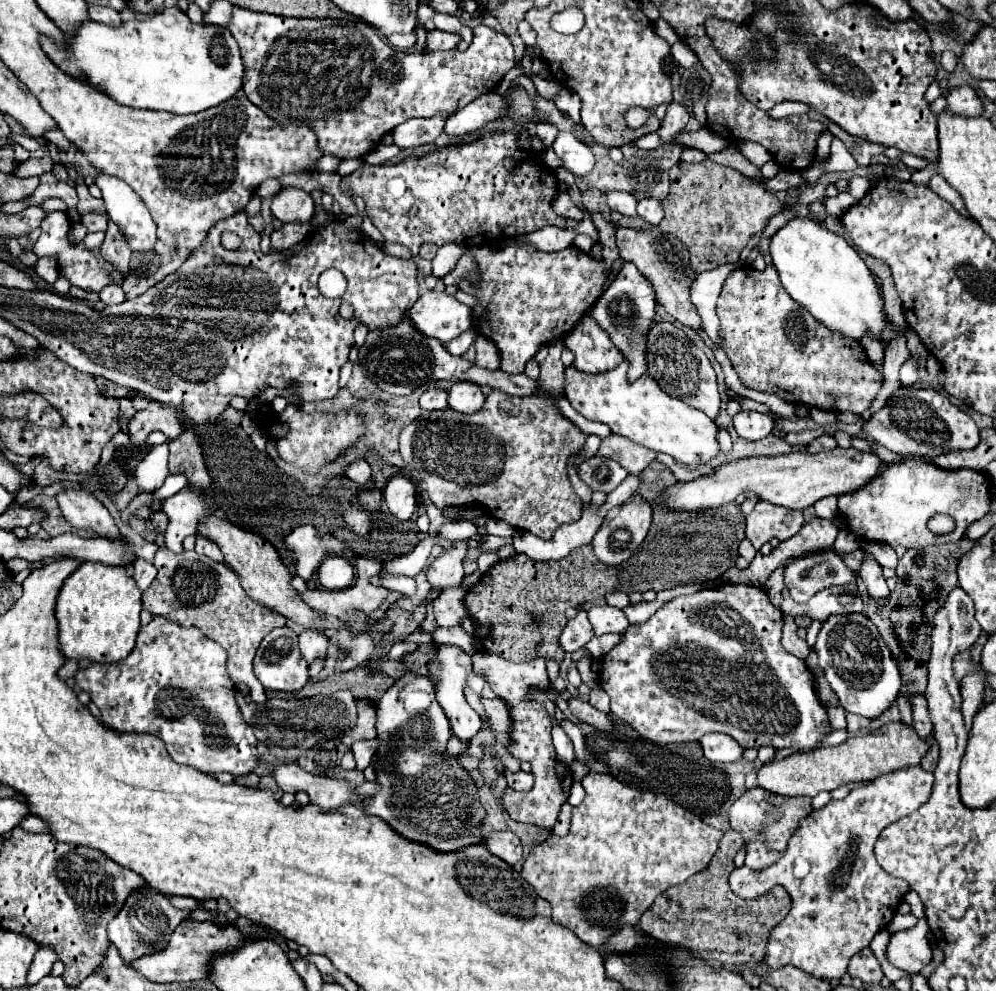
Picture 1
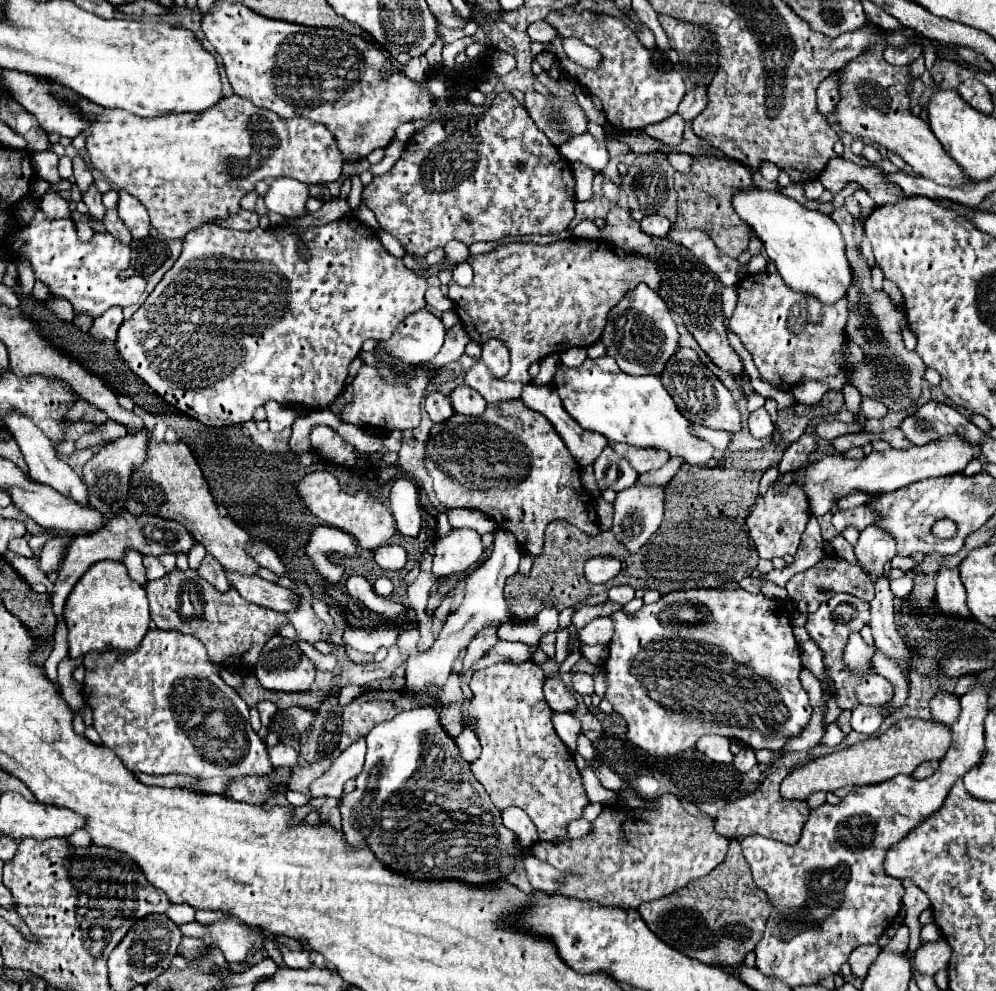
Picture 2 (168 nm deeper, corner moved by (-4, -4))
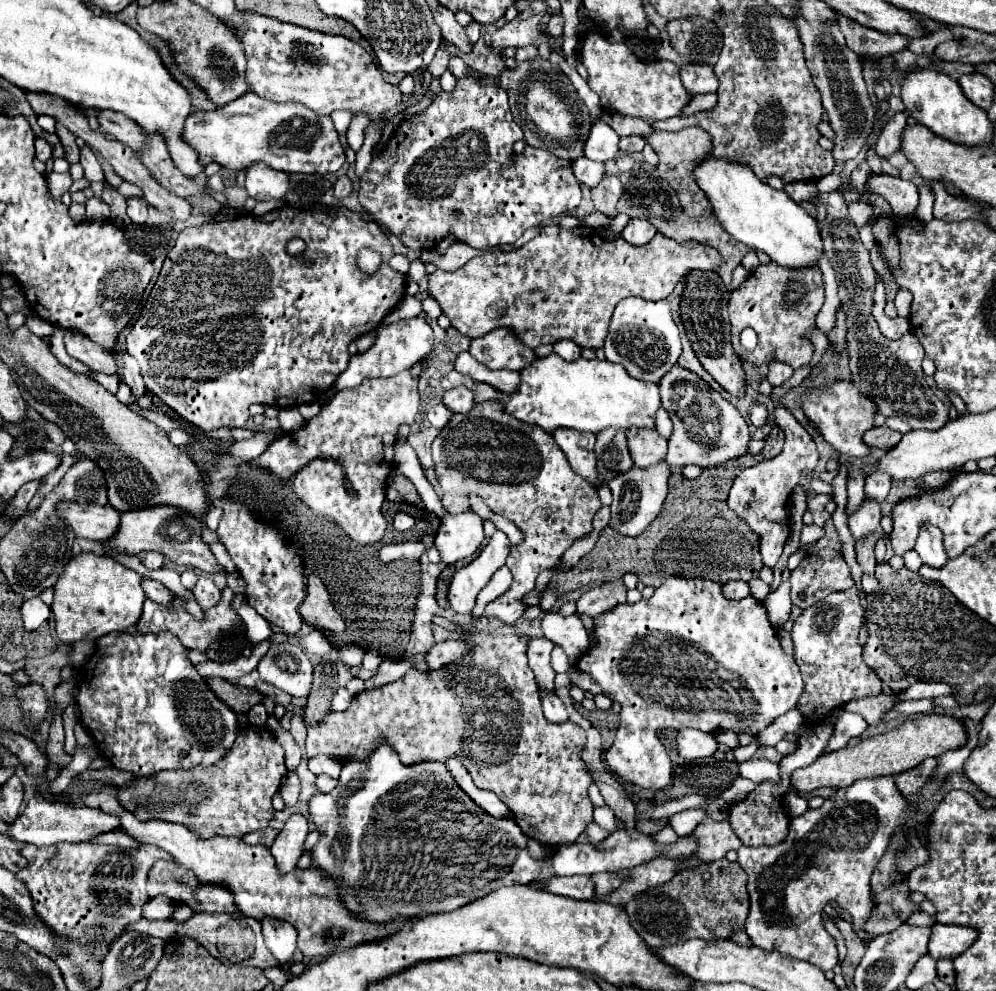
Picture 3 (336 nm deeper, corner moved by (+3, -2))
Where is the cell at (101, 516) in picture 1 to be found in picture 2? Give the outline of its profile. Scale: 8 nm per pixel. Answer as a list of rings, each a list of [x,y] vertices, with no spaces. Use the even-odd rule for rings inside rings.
[[[11,411],[9,415],[5,415],[3,421],[5,421],[7,429],[13,433],[13,437],[15,437],[19,449],[23,451],[23,457],[25,457],[25,461],[27,461],[27,465],[29,465],[29,477],[31,477],[35,483],[49,485],[49,487],[53,487],[55,491],[59,491],[61,495],[67,495],[69,499],[87,505],[87,487],[85,487],[85,483],[79,479],[79,475],[77,475],[67,463],[63,463],[61,459],[57,459],[57,451],[55,451],[53,441],[51,441],[39,427],[35,427],[25,415],[21,415],[21,413],[17,413],[17,411]]]

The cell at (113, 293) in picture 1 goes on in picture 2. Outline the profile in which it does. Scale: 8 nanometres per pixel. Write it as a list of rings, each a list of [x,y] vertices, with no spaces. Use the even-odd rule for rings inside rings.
[[[113,307],[111,311],[103,313],[99,319],[93,321],[89,335],[97,343],[115,343],[121,323],[123,323],[123,311],[121,311],[121,307]]]

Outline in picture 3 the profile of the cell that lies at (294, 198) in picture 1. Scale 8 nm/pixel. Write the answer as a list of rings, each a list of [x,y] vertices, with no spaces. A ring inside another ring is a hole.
[[[254,163],[246,173],[246,191],[256,201],[282,199],[290,189],[290,175],[276,171],[266,163]]]

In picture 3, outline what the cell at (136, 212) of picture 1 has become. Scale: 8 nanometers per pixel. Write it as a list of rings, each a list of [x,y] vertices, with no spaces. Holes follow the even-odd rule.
[[[130,197],[128,199],[128,217],[134,225],[142,225],[148,217],[148,209],[146,209],[146,203],[138,201],[136,197]]]

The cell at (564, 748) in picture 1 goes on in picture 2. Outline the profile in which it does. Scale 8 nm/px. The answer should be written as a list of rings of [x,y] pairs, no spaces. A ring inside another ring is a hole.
[[[553,713],[553,727],[555,727],[557,735],[565,741],[567,749],[571,753],[575,753],[577,737],[583,731],[581,729],[581,721],[575,715],[571,715],[571,713]]]

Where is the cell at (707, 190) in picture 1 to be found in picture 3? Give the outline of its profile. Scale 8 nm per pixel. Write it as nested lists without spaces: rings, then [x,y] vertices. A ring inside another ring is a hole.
[[[688,127],[682,131],[652,131],[646,141],[656,149],[660,163],[658,163],[658,173],[660,177],[664,177],[670,187],[676,191],[678,199],[680,199],[680,207],[682,213],[686,217],[692,219],[700,219],[700,217],[714,217],[710,201],[704,197],[704,193],[700,191],[700,187],[696,185],[696,179],[692,177],[696,165],[700,165],[702,161],[706,161],[712,153],[712,137],[708,137],[708,133],[704,133],[704,129],[700,127]]]

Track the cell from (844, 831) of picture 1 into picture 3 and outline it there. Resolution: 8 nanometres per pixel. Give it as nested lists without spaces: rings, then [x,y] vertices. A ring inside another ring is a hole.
[[[960,717],[960,721],[968,735],[966,745],[938,757],[936,773],[928,777],[916,805],[896,789],[892,777],[860,779],[850,787],[838,789],[820,809],[808,809],[804,815],[794,817],[784,843],[774,847],[742,845],[738,849],[738,863],[748,873],[750,913],[746,919],[746,933],[756,947],[766,949],[766,953],[776,951],[792,959],[808,961],[822,971],[834,969],[838,963],[836,939],[822,923],[826,903],[842,907],[856,929],[864,927],[874,909],[870,877],[880,857],[888,853],[888,845],[892,845],[892,837],[896,837],[900,825],[908,825],[908,849],[896,853],[896,867],[900,873],[908,875],[914,867],[926,863],[928,853],[922,841],[916,839],[920,839],[918,833],[928,821],[928,807],[934,803],[932,797],[952,773],[962,773],[964,761],[978,745],[978,725],[968,717]]]

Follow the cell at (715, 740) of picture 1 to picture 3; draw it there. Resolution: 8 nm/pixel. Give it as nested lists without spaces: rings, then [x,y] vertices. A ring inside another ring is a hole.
[[[682,729],[678,731],[678,753],[686,761],[702,761],[716,753],[718,743],[712,733],[704,733],[698,729]]]

